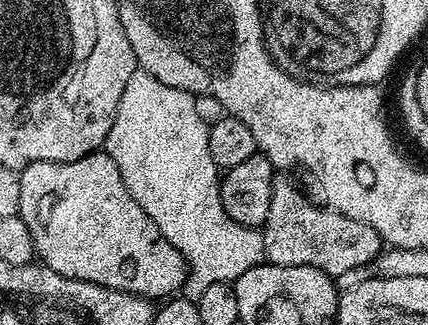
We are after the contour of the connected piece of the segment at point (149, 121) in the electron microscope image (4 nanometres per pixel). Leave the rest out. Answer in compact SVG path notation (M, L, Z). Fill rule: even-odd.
M138 67L131 79L127 79L127 88L123 91L123 99L119 99L119 111L115 115L115 123L111 123L111 131L103 149L115 167L119 167L119 175L123 175L127 191L131 191L131 199L143 207L167 243L171 243L171 247L183 255L187 266L183 293L188 300L196 303L203 291L211 287L211 283L232 283L239 275L243 275L243 271L251 271L251 267L262 264L266 256L262 230L231 219L227 211L223 211L219 170L211 159L209 126L199 119L194 98L194 94L167 87L167 83L159 83L159 79Z

